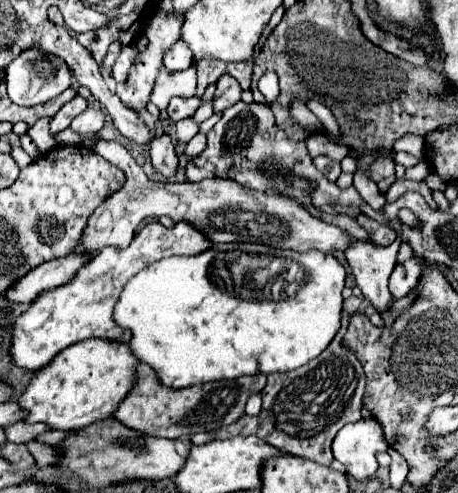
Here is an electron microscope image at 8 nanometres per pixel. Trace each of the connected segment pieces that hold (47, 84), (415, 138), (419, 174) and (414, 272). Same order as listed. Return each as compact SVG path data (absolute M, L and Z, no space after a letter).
M29 47L21 51L17 59L13 59L7 67L7 95L13 103L23 107L33 107L39 103L47 103L49 99L57 97L65 89L73 87L73 79L69 73L69 67L63 59L57 59L55 55L49 55L41 51L41 47Z
M405 135L393 145L395 151L407 151L407 153L415 155L419 161L424 160L424 147L425 139L419 135Z
M415 165L415 167L411 167L411 169L405 169L405 179L411 179L411 181L423 181L425 177L429 175L429 165Z
M409 259L401 265L397 265L391 273L391 279L389 279L389 289L391 289L393 297L395 299L407 297L415 289L419 275L421 275L419 259Z

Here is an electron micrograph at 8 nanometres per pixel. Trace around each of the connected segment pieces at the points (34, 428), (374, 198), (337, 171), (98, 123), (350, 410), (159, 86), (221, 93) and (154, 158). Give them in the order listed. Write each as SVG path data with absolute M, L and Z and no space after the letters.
M17 421L17 423L11 423L9 427L3 427L3 431L5 431L5 437L9 443L27 443L27 441L35 439L39 433L47 431L47 427L41 423L27 425L27 423Z
M361 171L355 173L353 187L357 189L357 193L361 195L361 199L363 199L367 205L373 205L375 211L381 211L381 207L385 205L385 197L383 197L381 191L377 189L377 185L375 185L371 179L367 179L365 173L361 173Z
M317 157L317 159L313 159L313 163L315 163L315 167L329 179L329 181L337 181L337 177L341 175L341 167L339 167L339 163L337 161L333 161L333 159L329 159L329 157Z
M85 109L79 117L73 119L71 129L79 135L87 135L87 133L97 133L105 123L105 113L103 111L95 111L95 109Z
M353 297L343 301L341 328L331 341L331 345L317 359L309 361L307 365L295 371L271 373L267 377L267 385L261 391L263 405L257 429L257 437L265 439L265 443L289 455L299 455L321 465L331 465L331 441L343 425L361 419L361 397L365 387L361 363L349 349L341 345L341 339L347 331L347 321L351 313L361 311L371 319L373 325L383 325L373 305L365 298L360 300L362 302L359 307L353 307Z
M162 65L154 85L151 101L163 113L171 97L191 97L195 93L195 83L197 83L197 75L195 75L193 65L185 71L176 73L168 73Z
M223 75L216 82L215 97L213 97L213 107L215 111L223 111L227 107L231 107L233 103L237 103L241 99L241 87L239 83L231 77L231 75Z
M161 135L151 143L151 163L153 163L155 171L159 171L167 179L175 175L179 159L175 155L169 135Z

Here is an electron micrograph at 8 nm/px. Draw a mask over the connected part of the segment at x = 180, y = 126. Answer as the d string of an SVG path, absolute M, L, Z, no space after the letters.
M193 118L183 119L176 123L177 139L181 143L188 143L199 131L199 124Z

